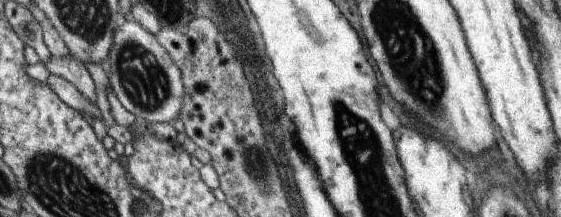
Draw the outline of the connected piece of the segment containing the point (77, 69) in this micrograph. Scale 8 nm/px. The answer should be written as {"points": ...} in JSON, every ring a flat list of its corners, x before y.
{"points":[[72,55,50,56,48,61,43,63,50,74,56,74,71,83,90,103,96,101,94,83,86,70,84,64]]}

